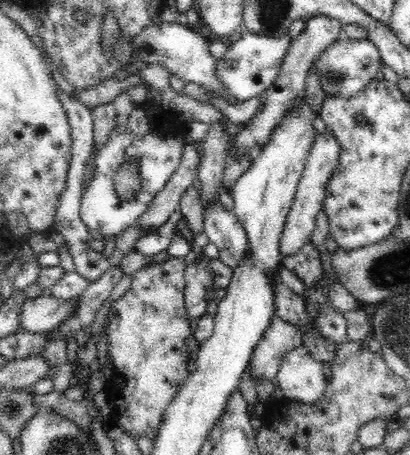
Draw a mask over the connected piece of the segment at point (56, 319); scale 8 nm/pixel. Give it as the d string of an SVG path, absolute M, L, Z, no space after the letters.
M52 295L26 299L20 306L18 328L32 333L48 333L78 310L80 297L58 299Z

